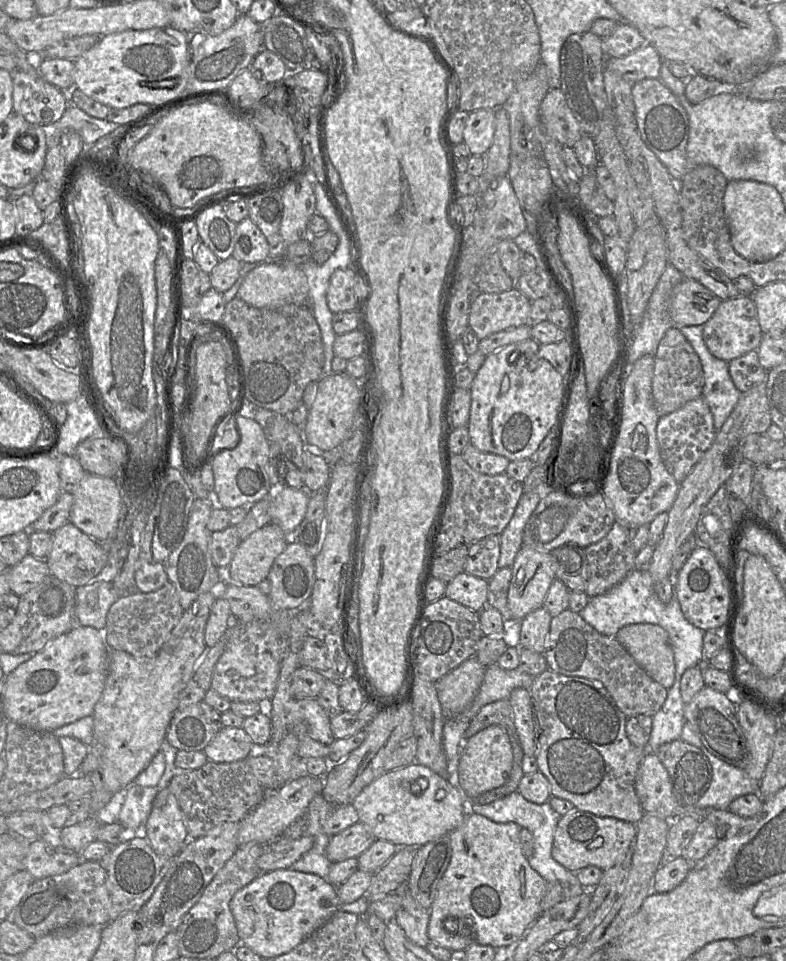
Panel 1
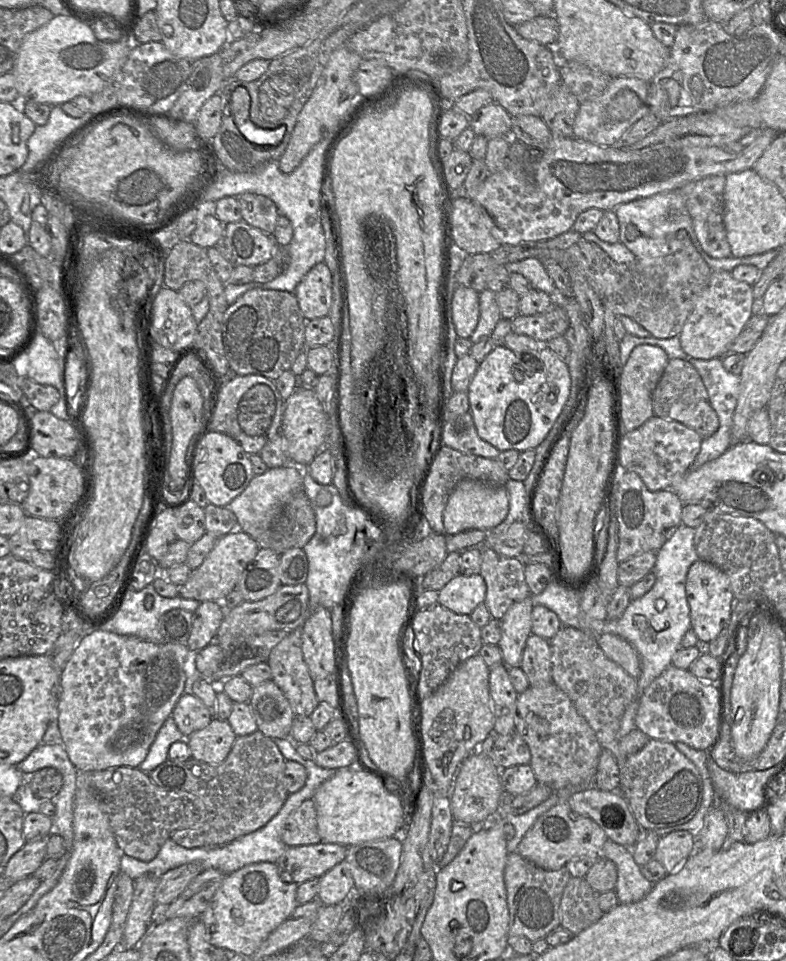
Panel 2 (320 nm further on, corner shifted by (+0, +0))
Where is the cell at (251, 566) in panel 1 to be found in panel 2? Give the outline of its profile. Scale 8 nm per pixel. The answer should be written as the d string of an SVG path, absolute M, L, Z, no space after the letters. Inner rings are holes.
M240 529L219 537L203 563L192 570L186 583L182 586L177 586L178 595L185 599L195 599L199 602L221 601L235 589L243 571L255 558L259 549L260 547L256 540Z

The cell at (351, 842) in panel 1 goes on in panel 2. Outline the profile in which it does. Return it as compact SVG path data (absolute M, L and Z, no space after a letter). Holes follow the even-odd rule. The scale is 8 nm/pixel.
M336 843L289 846L277 860L280 870L292 876L292 882L301 884L322 877L346 858L347 848Z

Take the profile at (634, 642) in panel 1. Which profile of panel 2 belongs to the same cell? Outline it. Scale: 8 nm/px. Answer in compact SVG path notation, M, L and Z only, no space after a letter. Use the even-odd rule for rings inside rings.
M605 633L597 638L605 655L620 665L629 675L638 679L641 675L641 662L636 649L624 638Z

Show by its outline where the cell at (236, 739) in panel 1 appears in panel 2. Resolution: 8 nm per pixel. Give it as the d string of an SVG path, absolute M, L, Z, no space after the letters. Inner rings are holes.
M214 717L203 729L185 737L193 759L210 765L221 764L230 753L237 736L227 720Z

